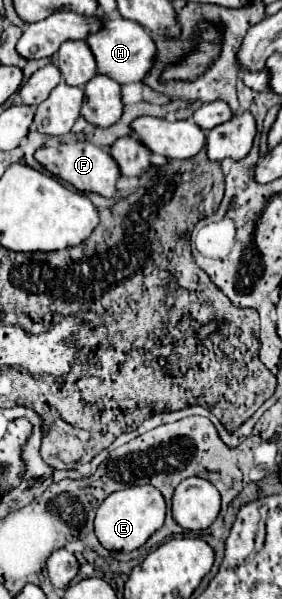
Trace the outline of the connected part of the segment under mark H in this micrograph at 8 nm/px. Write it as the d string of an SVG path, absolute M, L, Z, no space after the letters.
M108 18L108 22L112 22L112 26L108 26L108 30L100 30L100 34L92 34L92 38L88 38L88 46L94 52L96 64L98 64L98 72L106 74L110 78L114 78L120 84L130 84L130 82L142 82L150 68L156 62L158 50L154 44L154 38L138 24L126 18Z

